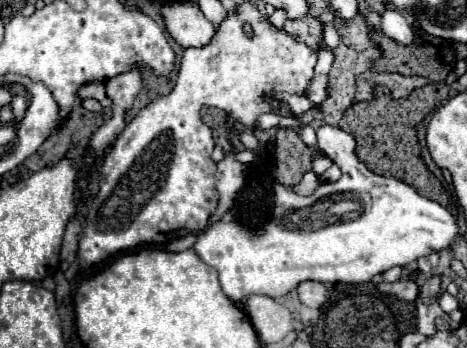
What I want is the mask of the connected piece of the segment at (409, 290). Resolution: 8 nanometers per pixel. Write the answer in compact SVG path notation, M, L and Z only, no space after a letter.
M412 280L380 282L380 284L376 284L376 288L378 288L378 292L382 292L382 294L396 296L396 298L400 298L400 300L408 300L408 302L416 300L416 296L418 296L418 286L416 286L416 282L412 282Z

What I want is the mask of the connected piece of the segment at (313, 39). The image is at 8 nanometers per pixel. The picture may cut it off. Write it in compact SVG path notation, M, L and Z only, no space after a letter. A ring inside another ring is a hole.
M308 16L304 20L294 20L294 22L286 22L284 32L288 32L290 36L296 36L296 40L308 44L310 48L318 48L318 44L322 42L322 24Z

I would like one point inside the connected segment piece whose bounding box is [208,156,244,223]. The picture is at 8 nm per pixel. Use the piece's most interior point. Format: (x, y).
(230, 175)

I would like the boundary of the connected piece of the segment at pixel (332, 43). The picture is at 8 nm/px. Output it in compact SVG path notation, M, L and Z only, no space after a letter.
M332 24L324 26L324 44L326 44L326 48L328 48L328 50L334 50L334 48L338 46L338 42L340 42L340 38L338 38L336 28L334 28Z

